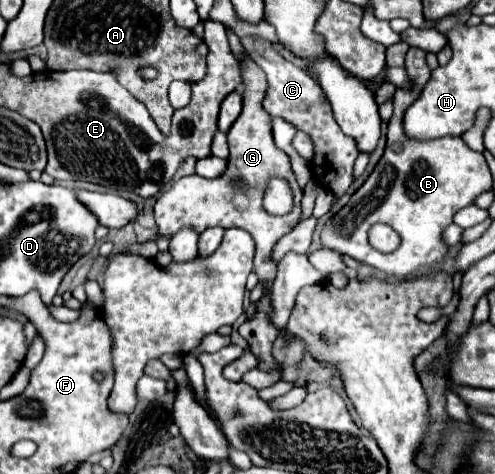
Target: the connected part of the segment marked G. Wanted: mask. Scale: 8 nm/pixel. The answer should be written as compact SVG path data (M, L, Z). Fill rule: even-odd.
M246 56L246 60L244 60L244 66L242 66L242 78L244 78L244 86L246 86L246 90L244 90L244 108L242 108L242 112L240 112L240 116L236 118L236 122L232 124L232 128L228 130L228 148L230 148L230 156L228 156L228 166L226 166L226 170L224 170L224 174L220 174L218 178L212 178L212 180L206 180L206 178L200 178L200 176L196 176L196 174L192 174L192 176L184 176L184 178L180 178L180 180L178 180L178 182L176 182L176 184L174 184L174 186L172 186L172 188L168 190L168 192L164 192L164 194L162 194L160 198L158 198L158 202L156 202L156 206L154 206L154 212L156 212L156 224L158 224L158 234L160 234L160 236L154 236L152 237L151 240L155 241L158 237L161 237L161 236L172 236L174 232L178 232L178 228L180 228L180 226L186 226L186 224L190 224L190 226L194 226L194 228L196 228L198 232L204 232L204 228L208 228L208 226L222 226L222 228L230 228L230 226L234 226L234 228L236 228L236 226L238 226L238 228L242 228L242 230L246 230L246 232L250 232L250 234L252 234L252 238L254 238L254 242L256 242L256 256L254 256L254 272L258 274L258 278L260 278L260 282L266 282L266 280L268 280L268 282L272 284L272 280L274 280L274 272L276 272L276 264L272 262L272 258L270 258L270 254L272 254L272 248L274 248L274 244L276 244L276 242L278 242L278 240L280 240L280 238L282 238L284 234L288 234L288 232L290 232L290 230L292 230L292 228L296 226L296 222L298 222L298 218L300 218L300 198L302 198L302 190L298 188L298 184L296 184L296 178L294 178L294 174L292 174L292 170L290 170L290 158L288 158L288 156L286 156L286 154L284 154L284 152L282 152L280 148L276 148L276 144L274 144L274 138L272 138L272 130L270 130L270 116L268 116L268 114L264 112L264 108L262 108L262 92L266 92L266 80L262 80L262 72L258 72L258 66L256 66L256 64L254 64L254 62L252 62L252 60L248 58L248 56ZM232 178L242 178L242 180L246 182L246 188L242 188L242 190L238 190L238 188L232 188L232 186L230 186L230 180L232 180ZM272 178L282 178L282 180L286 180L286 182L290 184L290 190L292 190L292 196L294 196L294 206L292 206L292 210L290 210L288 214L284 214L284 216L274 216L274 214L268 214L268 212L264 210L264 204L262 204L262 200L264 200L264 192L266 192L266 186L268 186L268 182L270 182Z

